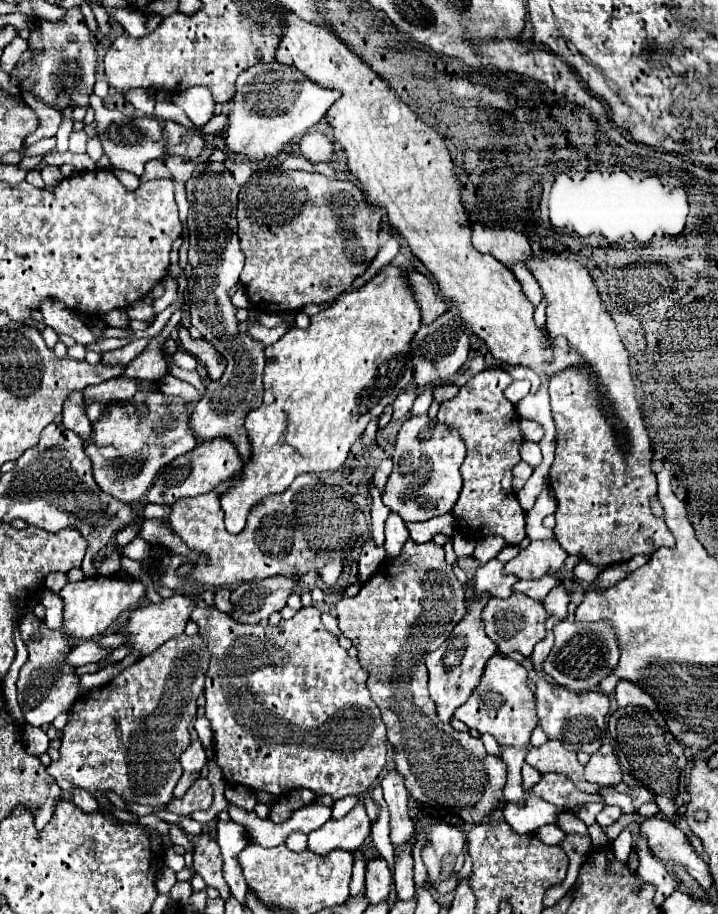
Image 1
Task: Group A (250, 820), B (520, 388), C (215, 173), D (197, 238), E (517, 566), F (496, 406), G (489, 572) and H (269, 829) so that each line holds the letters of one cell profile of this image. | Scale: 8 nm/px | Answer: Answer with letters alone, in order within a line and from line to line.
A H
B
C D
E
F
G

